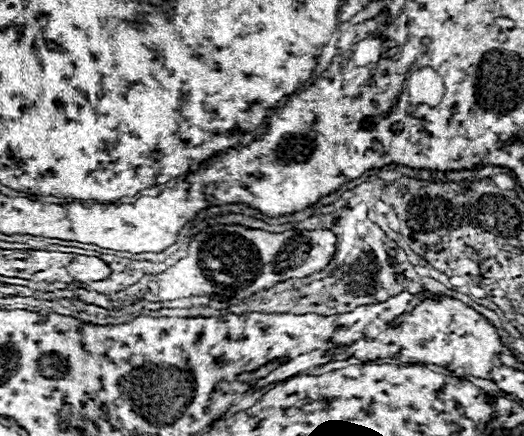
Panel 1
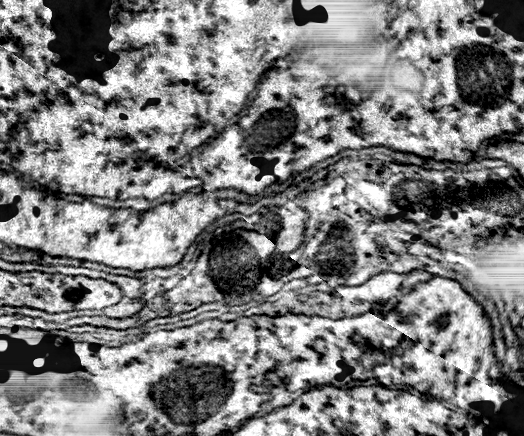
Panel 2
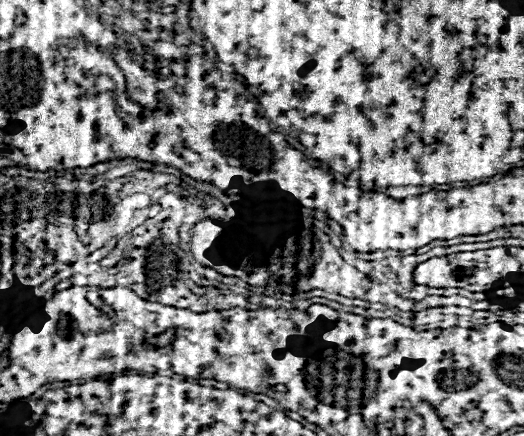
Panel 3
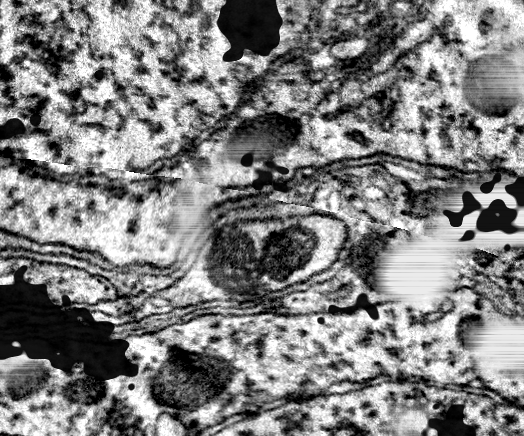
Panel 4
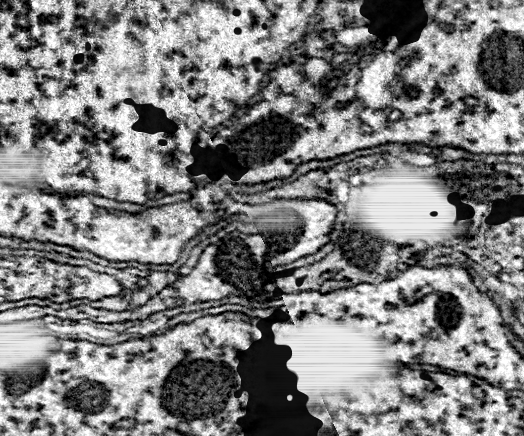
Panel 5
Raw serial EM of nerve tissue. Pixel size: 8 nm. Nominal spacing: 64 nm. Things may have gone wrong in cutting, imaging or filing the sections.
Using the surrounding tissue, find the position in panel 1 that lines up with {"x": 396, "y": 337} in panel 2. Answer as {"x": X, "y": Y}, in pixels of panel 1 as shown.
{"x": 381, "y": 324}

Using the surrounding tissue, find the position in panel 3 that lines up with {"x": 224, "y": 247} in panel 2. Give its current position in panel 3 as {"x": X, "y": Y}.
{"x": 309, "y": 239}

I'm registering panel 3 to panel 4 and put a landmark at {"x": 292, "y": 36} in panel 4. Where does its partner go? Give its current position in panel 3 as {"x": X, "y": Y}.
{"x": 214, "y": 39}

